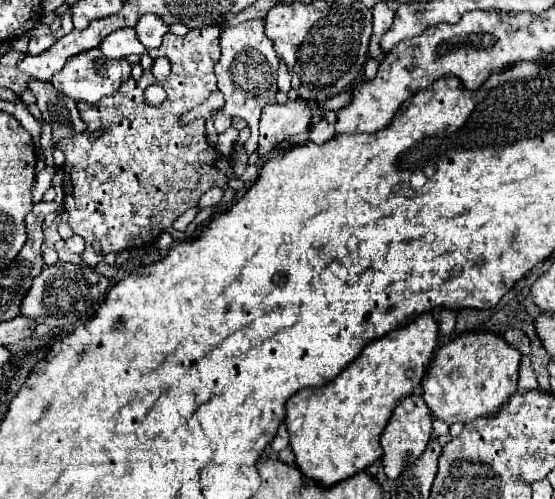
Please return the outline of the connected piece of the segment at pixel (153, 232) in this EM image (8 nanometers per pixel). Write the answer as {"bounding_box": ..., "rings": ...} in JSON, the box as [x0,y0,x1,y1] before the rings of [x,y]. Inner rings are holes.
{"bounding_box":[55,26,235,268],"rings":[[[217,26],[189,30],[183,38],[167,32],[163,44],[151,50],[153,58],[165,56],[171,62],[171,74],[165,80],[157,80],[151,70],[143,70],[139,80],[125,80],[113,96],[97,104],[77,102],[77,110],[89,132],[71,136],[69,140],[57,140],[55,148],[61,148],[65,154],[63,206],[69,212],[73,232],[85,240],[81,254],[83,266],[95,268],[109,252],[147,248],[163,232],[173,234],[177,242],[189,240],[217,208],[199,210],[187,232],[173,230],[173,222],[187,208],[197,206],[199,198],[213,186],[225,190],[225,204],[235,196],[235,190],[229,188],[231,176],[219,172],[215,166],[219,154],[207,142],[205,122],[179,124],[187,110],[205,102],[217,90],[213,68],[219,60],[219,34],[221,30]],[[151,84],[161,84],[167,90],[167,100],[161,106],[147,106],[143,100],[143,88]],[[97,128],[103,128],[105,134],[99,140],[91,140],[91,132]]]}

